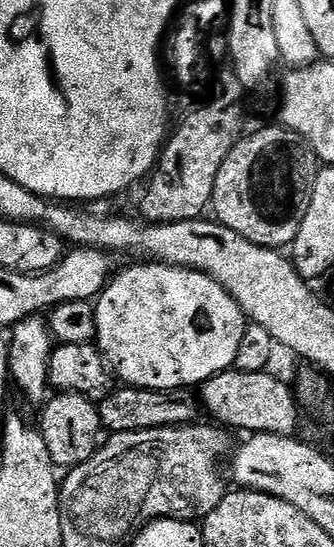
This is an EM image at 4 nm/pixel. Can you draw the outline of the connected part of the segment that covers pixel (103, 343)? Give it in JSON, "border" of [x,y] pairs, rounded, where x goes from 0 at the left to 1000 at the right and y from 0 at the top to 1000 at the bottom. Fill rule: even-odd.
{"border":[[[482,481],[401,483],[413,484],[368,490],[329,508],[281,558],[293,607],[287,629],[344,691],[392,711],[557,715],[692,673],[743,592],[707,547],[695,547],[647,510],[584,492]]]}

